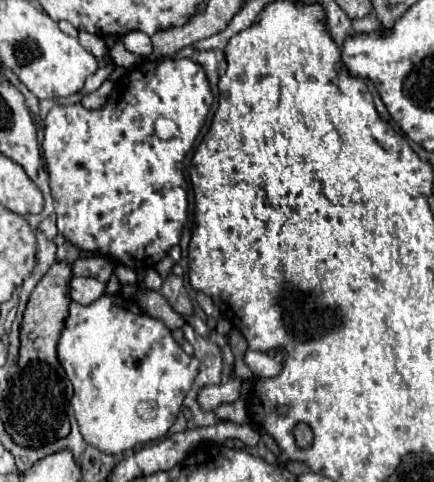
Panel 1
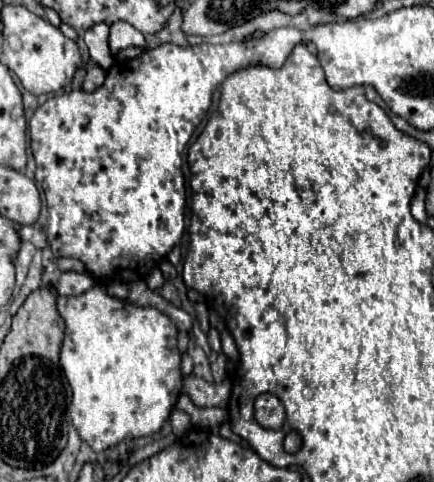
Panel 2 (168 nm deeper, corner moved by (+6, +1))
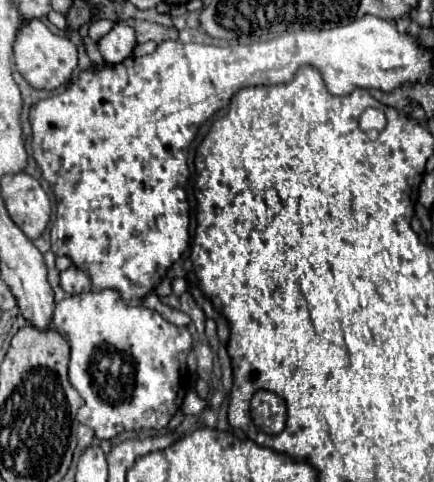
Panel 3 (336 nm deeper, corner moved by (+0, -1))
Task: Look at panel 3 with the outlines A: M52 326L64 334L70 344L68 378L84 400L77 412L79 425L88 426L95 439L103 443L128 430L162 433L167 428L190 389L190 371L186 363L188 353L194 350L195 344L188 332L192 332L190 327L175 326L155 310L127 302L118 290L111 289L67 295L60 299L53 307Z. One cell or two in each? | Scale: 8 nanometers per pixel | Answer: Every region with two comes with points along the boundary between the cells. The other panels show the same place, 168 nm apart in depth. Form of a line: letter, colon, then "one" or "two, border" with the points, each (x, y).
A: one

